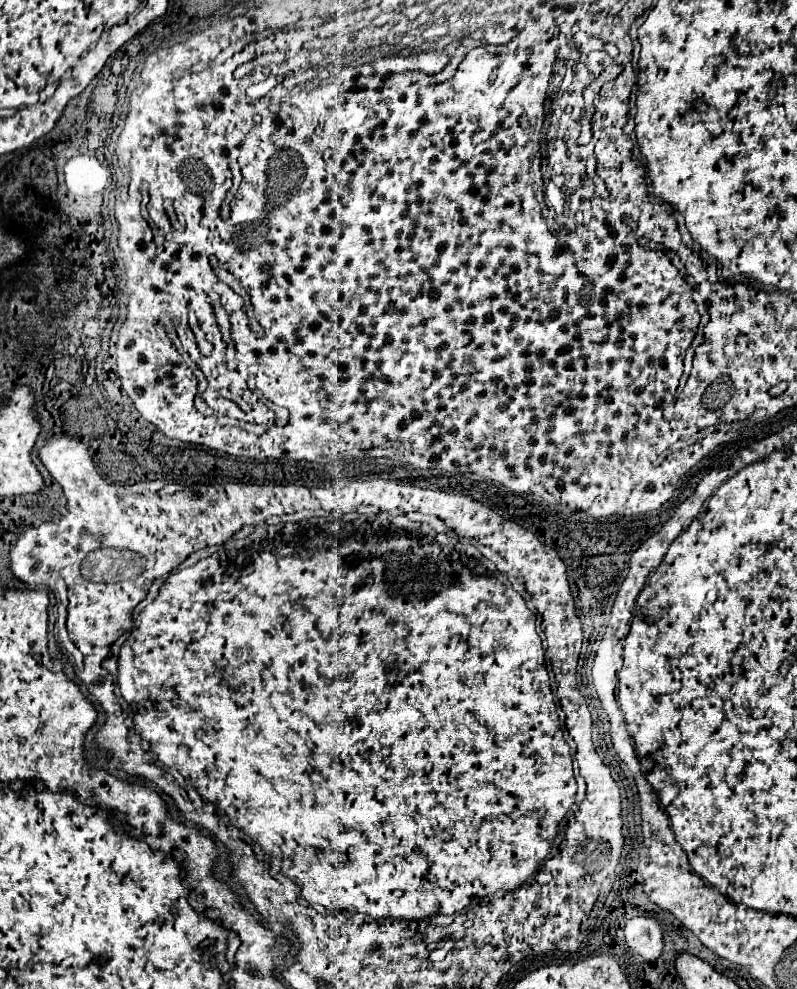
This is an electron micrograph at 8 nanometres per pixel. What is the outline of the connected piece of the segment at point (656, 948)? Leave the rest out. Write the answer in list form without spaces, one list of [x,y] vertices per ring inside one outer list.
[[[639,916],[639,918],[627,920],[625,940],[645,960],[655,960],[657,956],[661,956],[663,932],[661,932],[661,926],[653,918]]]

